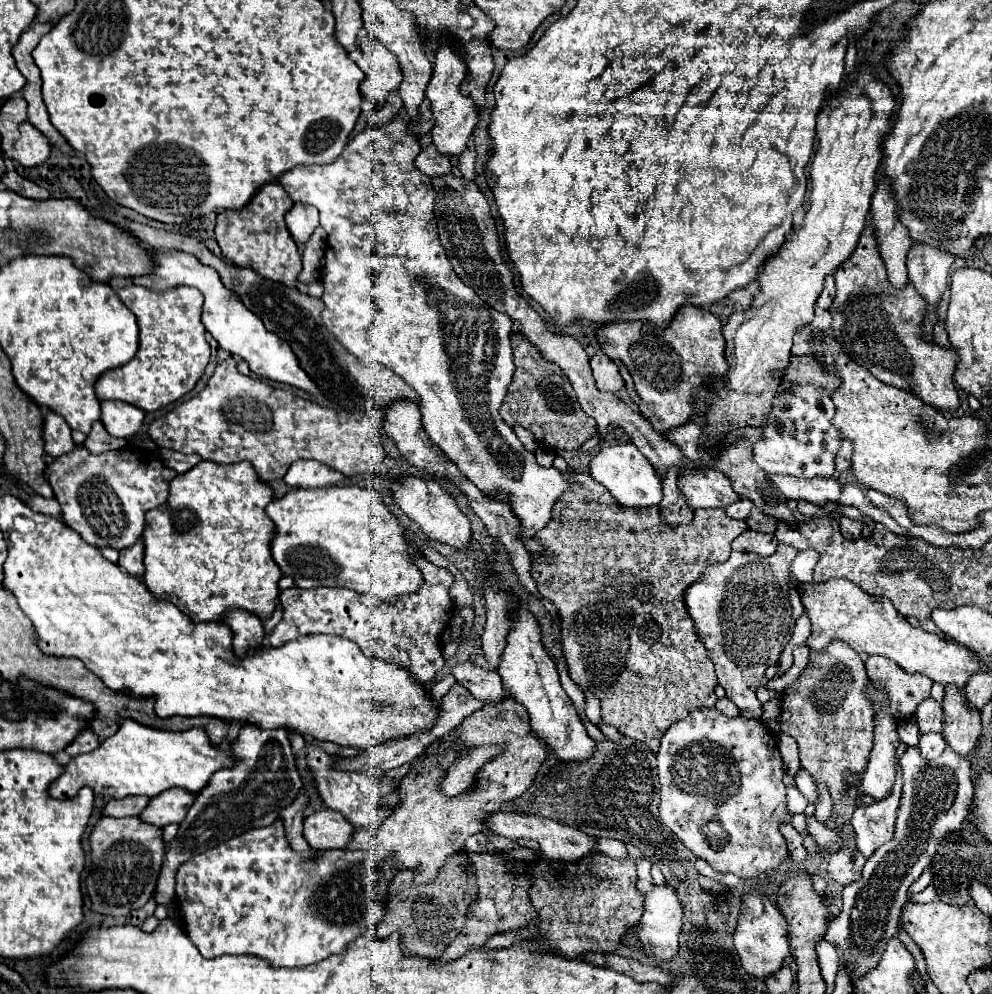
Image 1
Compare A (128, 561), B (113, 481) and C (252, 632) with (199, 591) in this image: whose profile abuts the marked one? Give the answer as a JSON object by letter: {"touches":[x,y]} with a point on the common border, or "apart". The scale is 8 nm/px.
{"A":{"touches":[142,558]},"B":{"touches":[156,507]},"C":{"touches":[243,609]}}

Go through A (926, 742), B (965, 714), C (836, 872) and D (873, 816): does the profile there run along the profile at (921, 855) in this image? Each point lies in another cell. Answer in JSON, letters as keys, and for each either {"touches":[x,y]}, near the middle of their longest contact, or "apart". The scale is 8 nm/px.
{"A":{"touches":[929,760]},"B":{"touches":[956,751]},"C":{"touches":[860,877]},"D":{"touches":[897,806]}}

